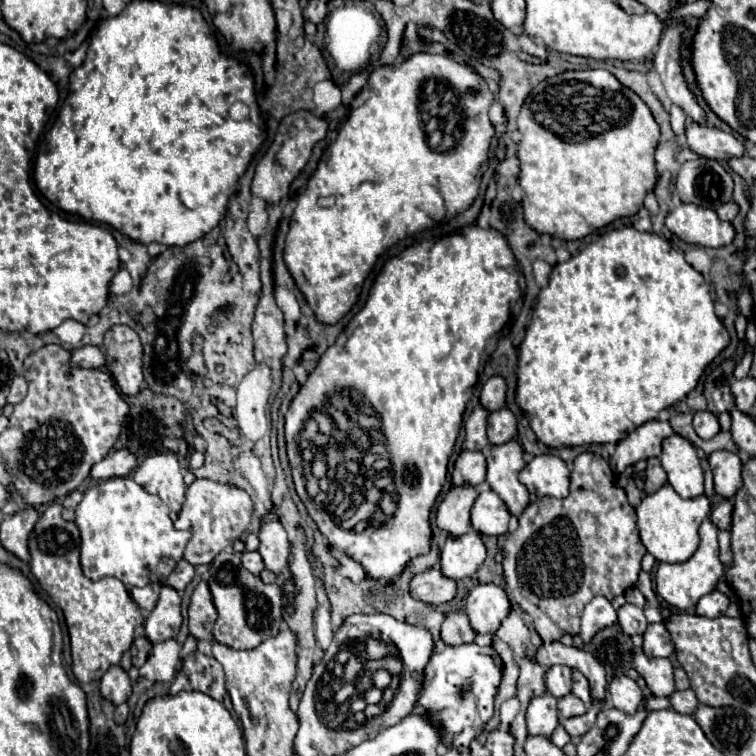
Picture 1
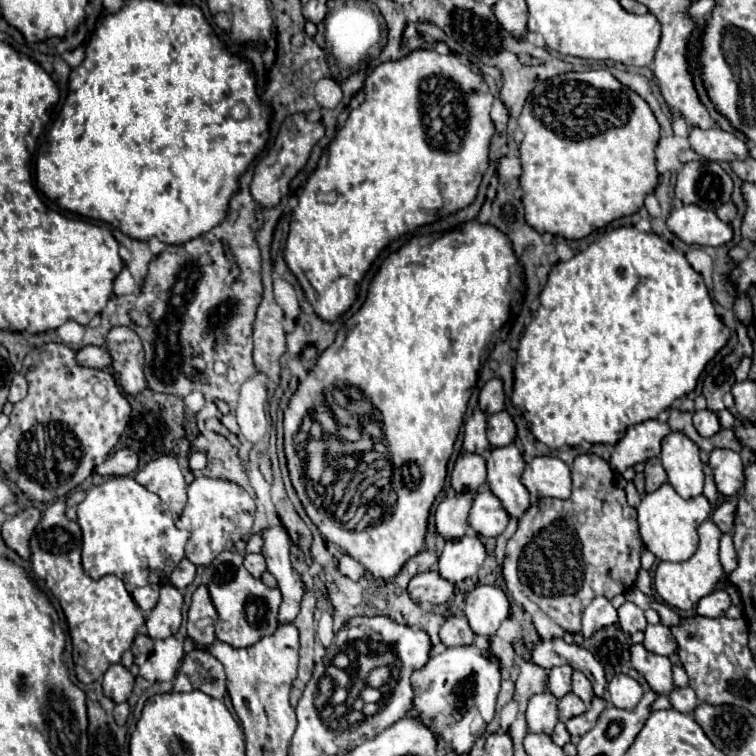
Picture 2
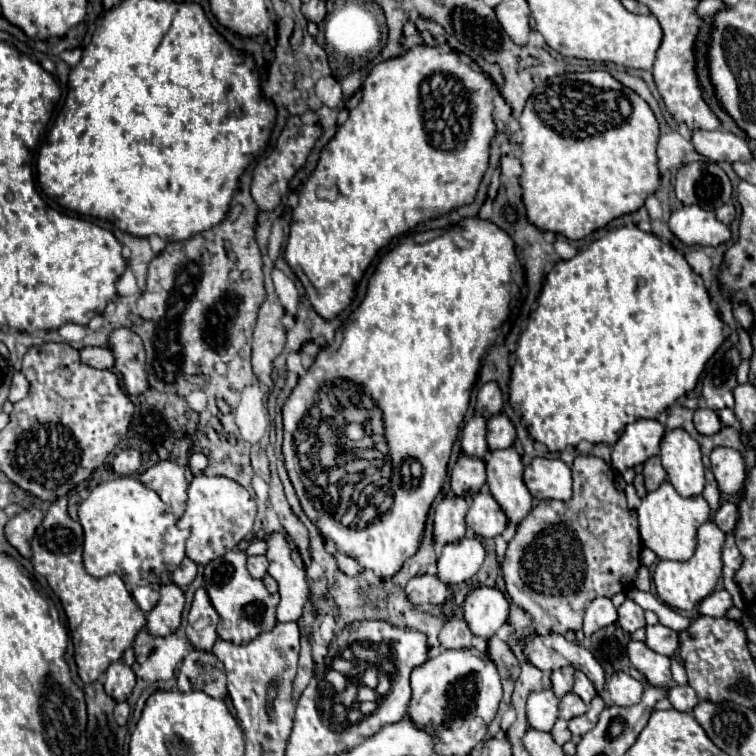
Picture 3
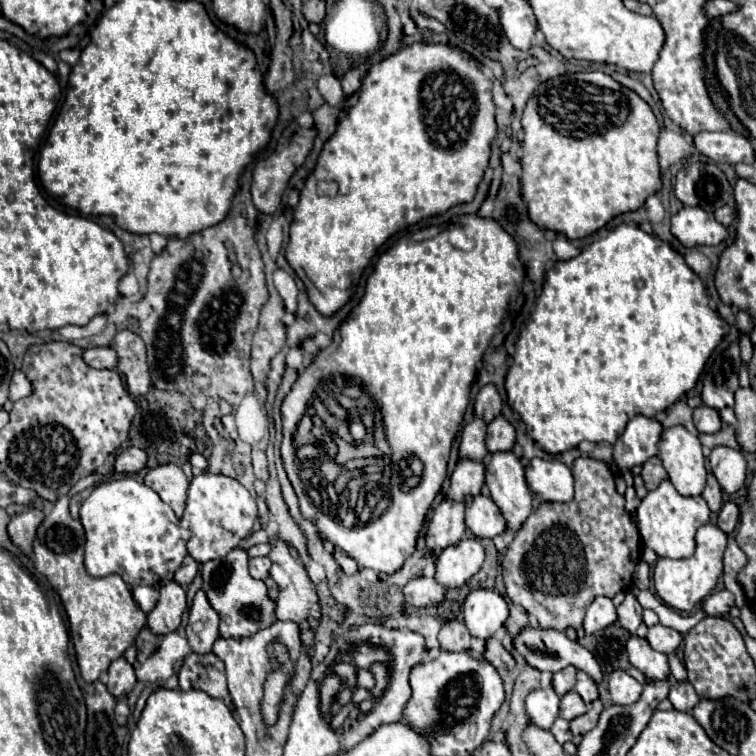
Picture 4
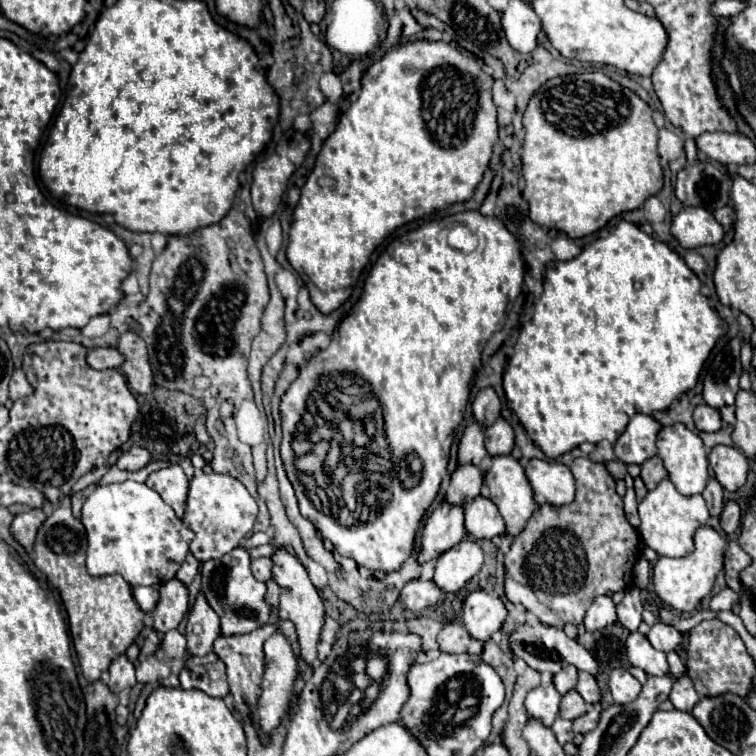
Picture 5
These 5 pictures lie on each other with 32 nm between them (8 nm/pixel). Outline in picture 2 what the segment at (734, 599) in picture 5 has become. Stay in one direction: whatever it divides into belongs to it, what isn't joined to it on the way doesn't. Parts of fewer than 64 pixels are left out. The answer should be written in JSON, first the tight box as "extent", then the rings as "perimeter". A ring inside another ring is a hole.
{"extent":[696,590,730,618],"perimeter":[[[714,590],[712,594],[704,596],[698,606],[696,606],[696,612],[700,616],[708,616],[708,618],[718,618],[718,616],[724,616],[726,610],[730,608],[730,596],[726,590]]]}

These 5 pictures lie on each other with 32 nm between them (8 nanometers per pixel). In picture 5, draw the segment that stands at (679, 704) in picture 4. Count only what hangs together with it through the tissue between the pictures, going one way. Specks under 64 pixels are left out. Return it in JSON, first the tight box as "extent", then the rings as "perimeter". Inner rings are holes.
{"extent":[670,676,700,712],"perimeter":[[[680,676],[672,688],[670,694],[670,702],[674,704],[676,710],[684,710],[684,712],[692,712],[692,708],[696,706],[696,702],[700,700],[700,696],[696,694],[690,676]]]}

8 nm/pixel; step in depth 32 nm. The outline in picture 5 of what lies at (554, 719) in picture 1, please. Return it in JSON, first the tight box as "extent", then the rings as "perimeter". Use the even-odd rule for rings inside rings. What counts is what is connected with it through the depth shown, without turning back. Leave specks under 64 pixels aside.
{"extent":[526,684,560,726],"perimeter":[[[554,684],[550,686],[538,686],[528,692],[526,696],[526,710],[530,716],[540,718],[544,724],[552,726],[552,722],[558,716],[558,704],[560,704],[560,694],[556,692]]]}

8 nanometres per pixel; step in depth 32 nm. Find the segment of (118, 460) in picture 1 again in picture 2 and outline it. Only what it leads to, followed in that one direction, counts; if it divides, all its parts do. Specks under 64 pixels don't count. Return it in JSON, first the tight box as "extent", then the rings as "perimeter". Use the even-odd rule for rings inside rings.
{"extent":[94,448,138,476],"perimeter":[[[122,448],[118,452],[114,452],[104,464],[100,464],[100,468],[96,468],[94,472],[100,476],[130,476],[138,470],[138,454]]]}

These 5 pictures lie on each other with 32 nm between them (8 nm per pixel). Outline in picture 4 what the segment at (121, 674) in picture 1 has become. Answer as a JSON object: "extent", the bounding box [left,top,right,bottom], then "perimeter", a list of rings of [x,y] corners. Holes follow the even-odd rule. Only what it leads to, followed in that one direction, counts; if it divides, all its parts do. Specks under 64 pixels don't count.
{"extent":[108,656,136,696],"perimeter":[[[120,656],[118,660],[114,660],[108,668],[108,690],[114,696],[122,696],[124,692],[130,692],[136,684],[136,676],[134,676],[134,668],[132,664],[126,662],[124,656]]]}

